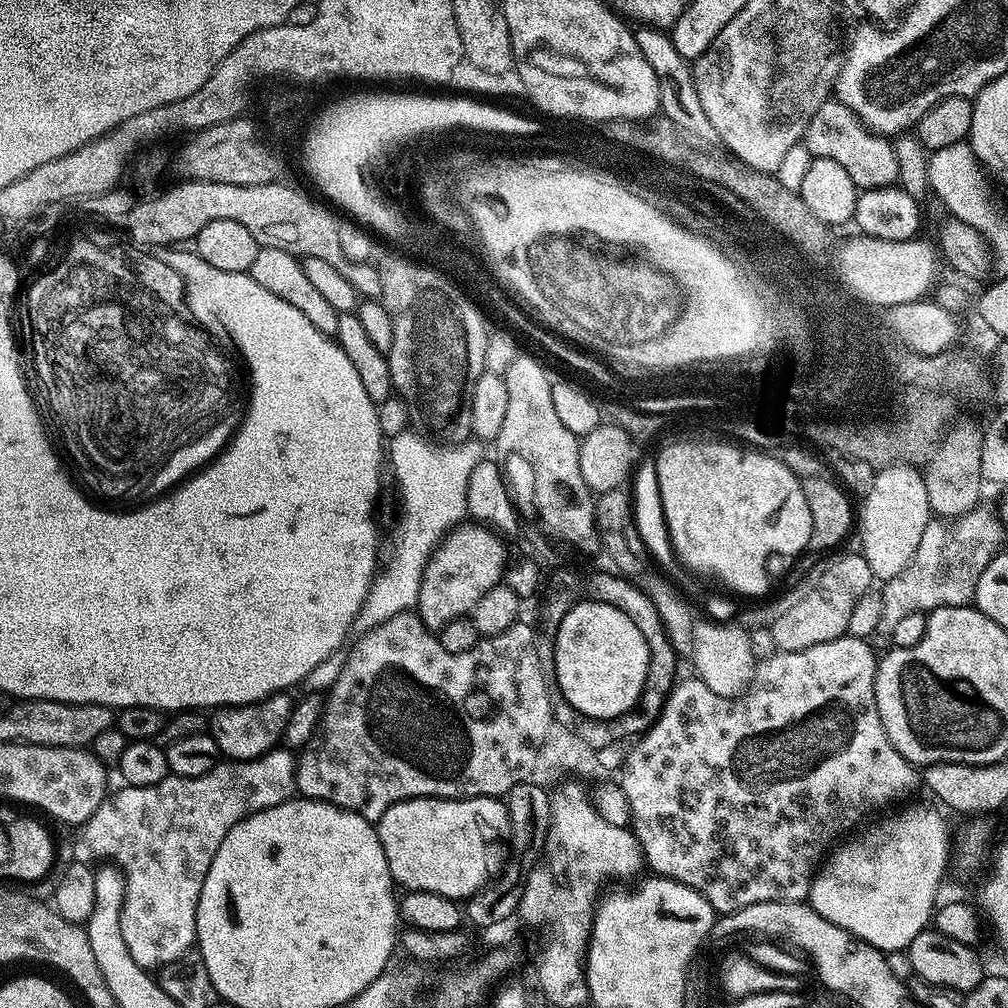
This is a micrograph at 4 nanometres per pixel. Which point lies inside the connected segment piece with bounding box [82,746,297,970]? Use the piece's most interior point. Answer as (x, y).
(162, 838)

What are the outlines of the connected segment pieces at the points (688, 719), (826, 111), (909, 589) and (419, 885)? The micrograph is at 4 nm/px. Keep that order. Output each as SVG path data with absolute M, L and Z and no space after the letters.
M845 634L834 642L822 642L806 650L777 650L757 663L752 680L743 692L735 696L725 696L723 700L716 700L714 690L710 690L710 686L706 686L706 682L699 678L681 679L677 683L664 703L660 717L641 735L640 741L618 772L618 783L622 786L626 802L630 806L632 833L644 851L645 865L649 869L652 867L651 871L655 875L690 886L690 890L702 894L702 898L710 902L712 911L717 914L737 912L755 904L804 902L807 901L808 891L812 889L812 881L826 853L841 839L839 836L850 831L859 820L866 819L871 812L876 812L895 800L906 799L915 790L916 784L918 788L917 769L909 760L902 758L902 754L898 754L882 726L882 718L876 705L878 656L877 653L872 653L870 645L868 640Z
M829 98L814 110L814 118L806 126L802 145L812 158L830 158L838 166L846 166L846 174L854 178L857 190L891 188L899 178L898 158L893 141L865 127L840 100Z
M977 506L955 517L949 528L940 532L941 521L929 519L926 530L922 530L922 542L914 550L910 566L902 574L883 581L879 589L882 594L882 622L880 632L891 634L899 620L911 612L933 612L936 608L963 608L976 599L978 578L982 570L990 566L995 556L999 556L1004 544L1005 521L995 507Z
M419 796L403 800L390 806L375 826L392 879L399 887L401 884L401 889L442 894L457 902L467 901L501 875L500 867L506 864L505 841L512 834L508 805L494 796L472 796L469 800Z

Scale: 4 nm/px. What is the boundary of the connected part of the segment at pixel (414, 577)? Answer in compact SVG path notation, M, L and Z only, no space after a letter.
M405 430L399 432L396 436L391 437L386 444L386 456L392 459L392 472L396 475L396 484L400 487L400 522L396 526L396 541L392 544L392 558L388 562L388 566L383 567L382 573L377 575L373 579L370 590L366 594L366 598L362 602L362 610L358 610L358 614L354 618L352 623L351 635L359 638L367 634L372 628L377 628L386 622L390 618L397 616L402 612L406 612L416 607L416 599L418 598L418 590L420 589L420 583L422 582L422 574L424 573L424 567L428 564L428 559L432 557L432 550L452 531L453 528L457 527L465 519L466 516L466 482L470 478L470 470L474 470L476 461L478 459L477 453L471 452L471 447L468 446L437 446L435 443L429 442L425 437L417 434L412 430Z

